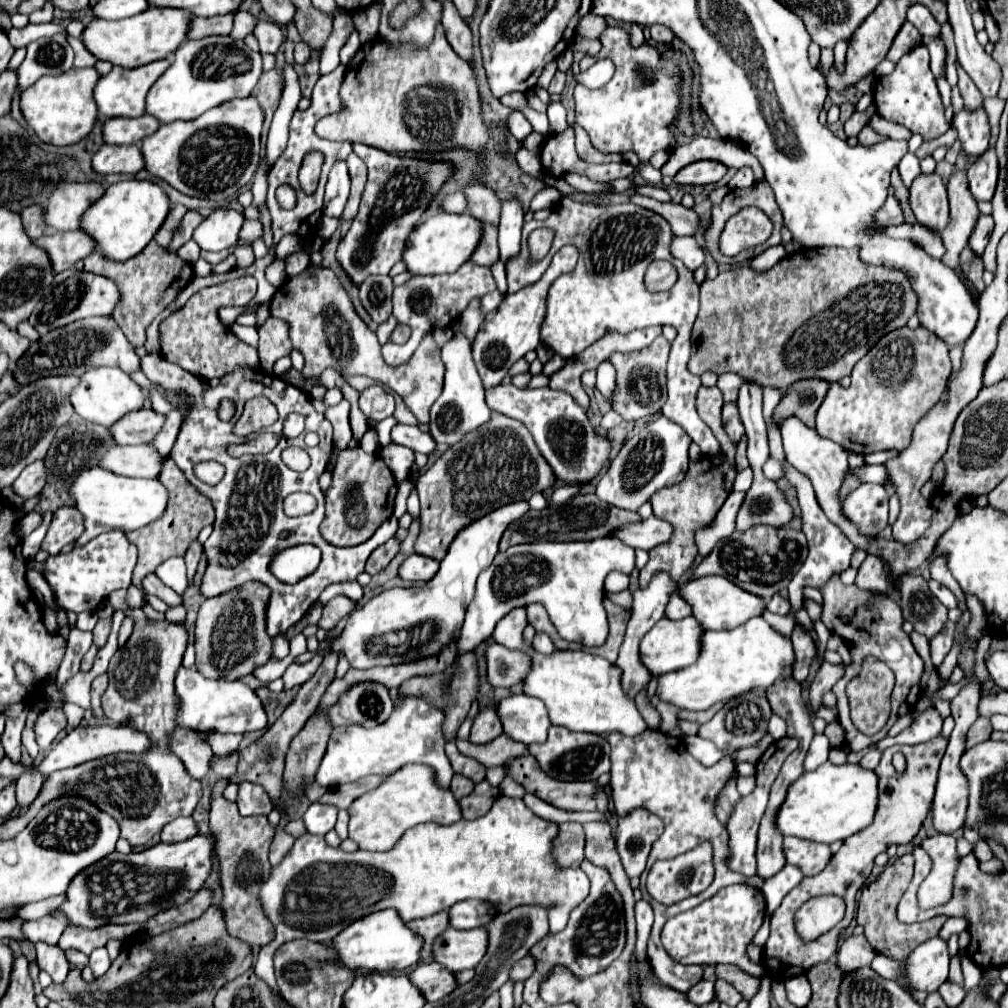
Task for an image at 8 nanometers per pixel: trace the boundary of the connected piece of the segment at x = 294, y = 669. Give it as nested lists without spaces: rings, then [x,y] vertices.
[[[315,655],[311,661],[299,665],[299,663],[291,663],[287,667],[287,671],[283,673],[283,681],[285,681],[285,689],[291,689],[295,685],[305,683],[309,677],[313,677],[313,673],[317,671],[317,667],[321,665],[321,655]]]

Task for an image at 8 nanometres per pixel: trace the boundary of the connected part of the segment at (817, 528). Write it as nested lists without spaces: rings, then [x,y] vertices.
[[[785,461],[785,479],[795,483],[795,487],[797,487],[797,499],[799,499],[799,507],[801,507],[801,531],[807,537],[807,547],[809,547],[809,555],[807,555],[805,563],[801,565],[801,569],[795,573],[795,577],[791,579],[789,587],[787,587],[791,611],[797,611],[797,609],[803,607],[801,603],[803,603],[803,589],[805,587],[815,587],[815,589],[821,591],[833,575],[841,575],[851,565],[851,555],[855,551],[855,545],[847,539],[845,533],[841,533],[841,529],[837,525],[833,525],[825,517],[823,509],[817,503],[811,481],[807,477],[803,477],[797,469],[787,465],[787,461]]]

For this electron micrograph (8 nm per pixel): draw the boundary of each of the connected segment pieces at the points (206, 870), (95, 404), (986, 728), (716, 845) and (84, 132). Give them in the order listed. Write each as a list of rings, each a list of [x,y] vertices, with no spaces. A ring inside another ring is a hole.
[[[197,833],[181,843],[159,843],[151,849],[123,855],[119,851],[109,853],[79,873],[73,885],[67,889],[67,901],[59,907],[71,919],[71,925],[101,927],[107,923],[145,925],[159,911],[185,905],[207,881],[213,871],[215,837],[213,833]]]
[[[113,367],[89,369],[81,377],[79,387],[75,387],[75,391],[71,393],[71,403],[75,411],[79,413],[79,417],[83,417],[85,421],[99,423],[103,427],[111,427],[113,423],[123,419],[127,413],[141,409],[143,401],[145,401],[145,395],[141,387],[127,373],[123,373],[121,369],[113,369]]]
[[[979,717],[979,719],[969,727],[969,731],[967,731],[965,747],[969,749],[969,747],[973,747],[973,745],[977,745],[977,743],[987,741],[989,735],[991,735],[991,731],[993,731],[993,729],[991,729],[989,719],[987,719],[987,717]]]
[[[647,729],[645,733],[641,733],[641,737],[621,737],[621,735],[613,733],[613,735],[609,735],[609,745],[611,745],[611,783],[609,785],[611,785],[611,797],[613,797],[613,803],[615,803],[617,815],[625,817],[633,809],[641,807],[641,809],[647,809],[649,813],[655,813],[665,825],[665,831],[653,843],[653,849],[651,849],[649,859],[647,859],[647,869],[641,875],[639,889],[641,889],[645,901],[651,903],[651,897],[645,891],[645,879],[647,879],[647,873],[649,873],[649,869],[655,861],[673,859],[681,853],[695,849],[703,841],[709,841],[713,845],[715,879],[713,879],[711,887],[707,887],[701,895],[689,897],[689,899],[675,903],[675,905],[661,905],[657,901],[651,903],[651,907],[655,911],[655,923],[653,923],[649,947],[647,947],[651,967],[653,967],[655,975],[661,979],[663,985],[687,993],[693,985],[697,985],[703,979],[703,967],[701,965],[681,965],[665,953],[665,949],[659,941],[659,933],[661,933],[665,921],[669,917],[697,905],[697,903],[709,899],[713,893],[717,893],[717,889],[721,889],[725,885],[749,883],[749,885],[761,889],[763,883],[765,883],[765,879],[759,877],[759,875],[745,877],[741,873],[729,871],[723,865],[723,857],[727,855],[725,841],[729,839],[729,835],[727,835],[727,829],[715,817],[715,803],[717,803],[717,797],[723,791],[723,787],[731,781],[733,771],[735,771],[735,763],[733,763],[733,757],[723,757],[719,763],[705,767],[685,749],[681,739],[669,737],[669,735],[665,735],[661,731],[653,731],[653,729]]]
[[[95,67],[71,69],[59,77],[41,77],[33,87],[21,93],[21,111],[29,127],[39,135],[41,141],[53,145],[71,145],[85,139],[97,121],[97,103],[93,91],[101,75]]]

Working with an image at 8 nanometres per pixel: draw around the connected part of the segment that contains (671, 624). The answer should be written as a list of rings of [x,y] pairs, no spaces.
[[[689,615],[685,619],[679,619],[679,621],[663,617],[643,637],[643,641],[641,641],[641,661],[645,663],[645,667],[653,675],[663,675],[663,673],[677,671],[677,669],[683,669],[687,665],[693,665],[701,655],[703,633],[705,633],[705,627],[701,623],[697,623],[697,619],[693,615]]]

